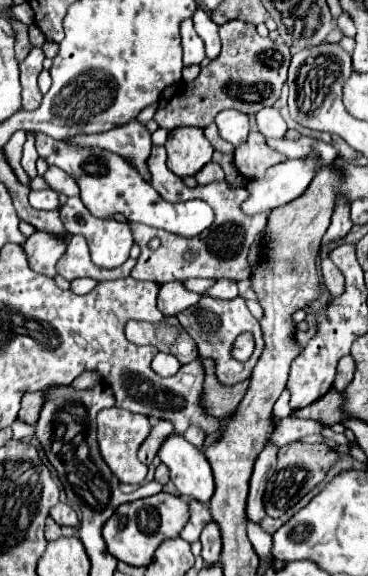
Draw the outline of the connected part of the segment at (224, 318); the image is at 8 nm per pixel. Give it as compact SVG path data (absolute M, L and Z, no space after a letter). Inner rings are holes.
M203 295L197 305L181 311L177 315L177 319L179 319L181 327L191 335L191 339L197 343L199 355L215 359L215 363L217 363L217 379L221 379L221 383L233 385L233 383L239 383L243 379L249 379L249 375L251 375L251 371L253 371L253 367L255 367L261 351L263 351L263 339L261 339L259 321L249 313L249 309L245 305L245 299L227 299L225 301L225 299L213 299L209 295ZM241 331L249 331L255 337L255 351L253 351L253 355L245 363L235 361L229 355L233 339Z

